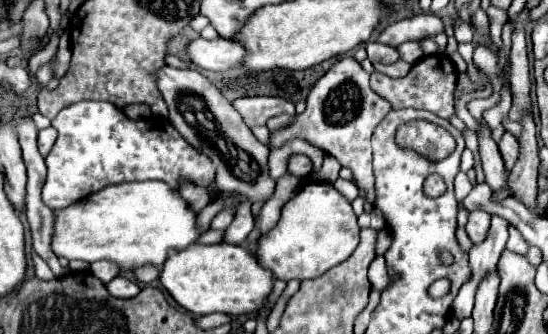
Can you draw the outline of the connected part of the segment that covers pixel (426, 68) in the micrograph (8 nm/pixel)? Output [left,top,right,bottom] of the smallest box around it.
[371,54,457,120]

